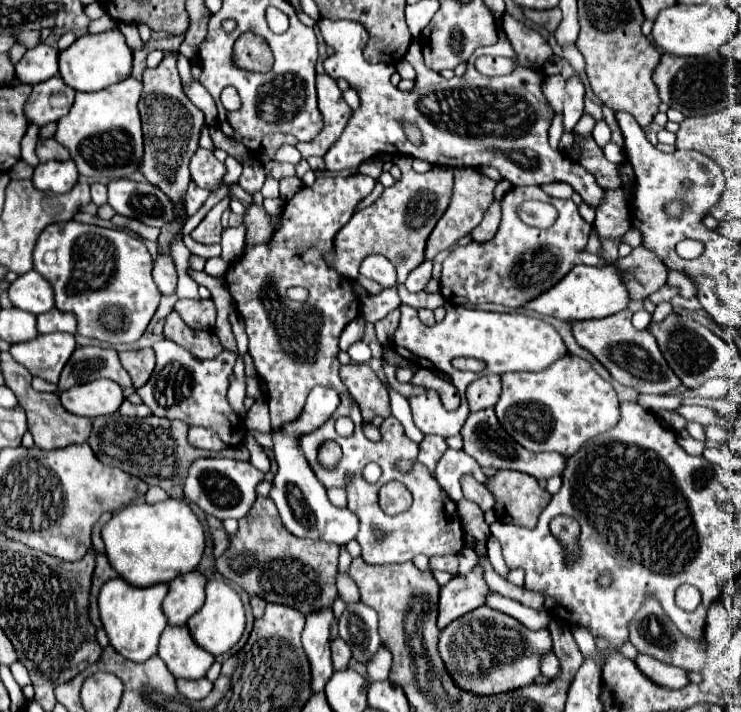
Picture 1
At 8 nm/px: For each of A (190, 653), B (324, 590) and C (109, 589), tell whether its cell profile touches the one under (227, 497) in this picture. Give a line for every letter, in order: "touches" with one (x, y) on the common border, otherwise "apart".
A: apart
B: touches (249, 509)
C: apart

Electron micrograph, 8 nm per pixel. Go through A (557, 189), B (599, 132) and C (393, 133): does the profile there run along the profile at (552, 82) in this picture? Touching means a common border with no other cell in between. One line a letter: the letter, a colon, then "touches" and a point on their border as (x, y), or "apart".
A: apart
B: apart
C: touches (546, 98)

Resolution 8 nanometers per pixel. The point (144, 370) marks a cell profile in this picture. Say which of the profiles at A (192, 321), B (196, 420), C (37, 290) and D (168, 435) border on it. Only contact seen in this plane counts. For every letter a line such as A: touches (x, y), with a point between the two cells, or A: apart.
A: apart
B: touches (153, 368)
C: apart
D: apart

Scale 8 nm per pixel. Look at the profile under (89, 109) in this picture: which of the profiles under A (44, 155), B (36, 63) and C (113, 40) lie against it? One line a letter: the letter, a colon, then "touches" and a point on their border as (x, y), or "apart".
A: touches (63, 146)
B: apart
C: touches (103, 88)

